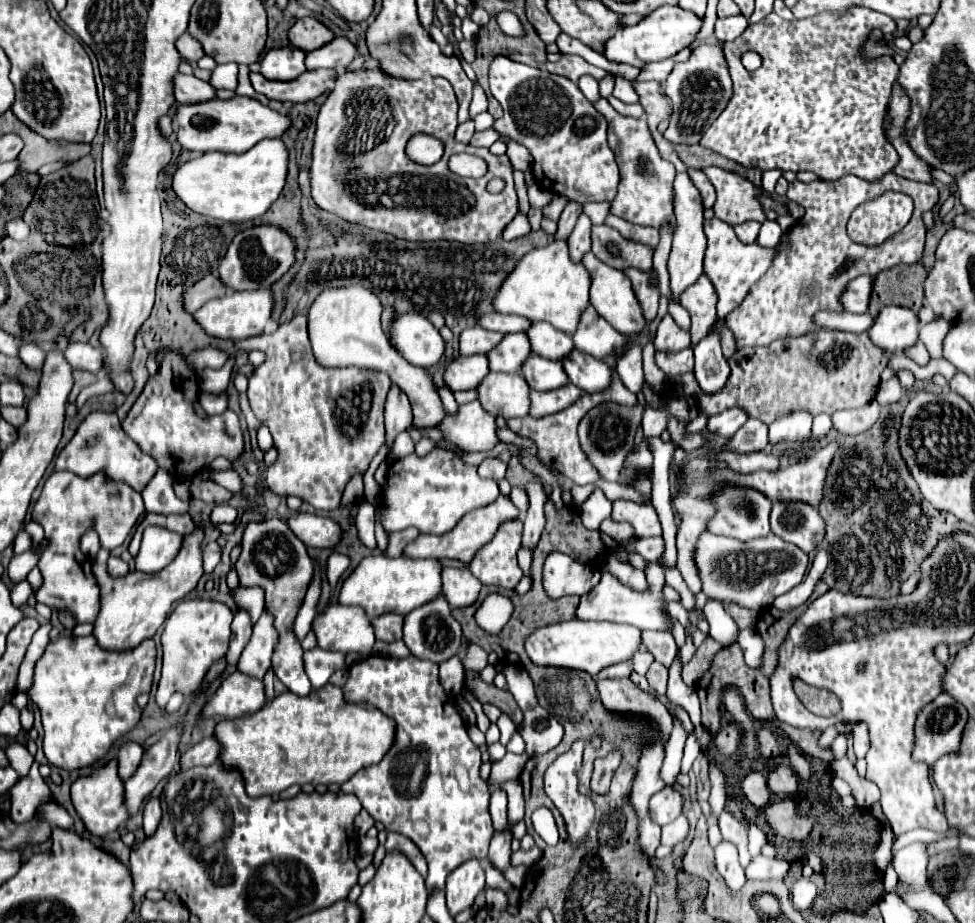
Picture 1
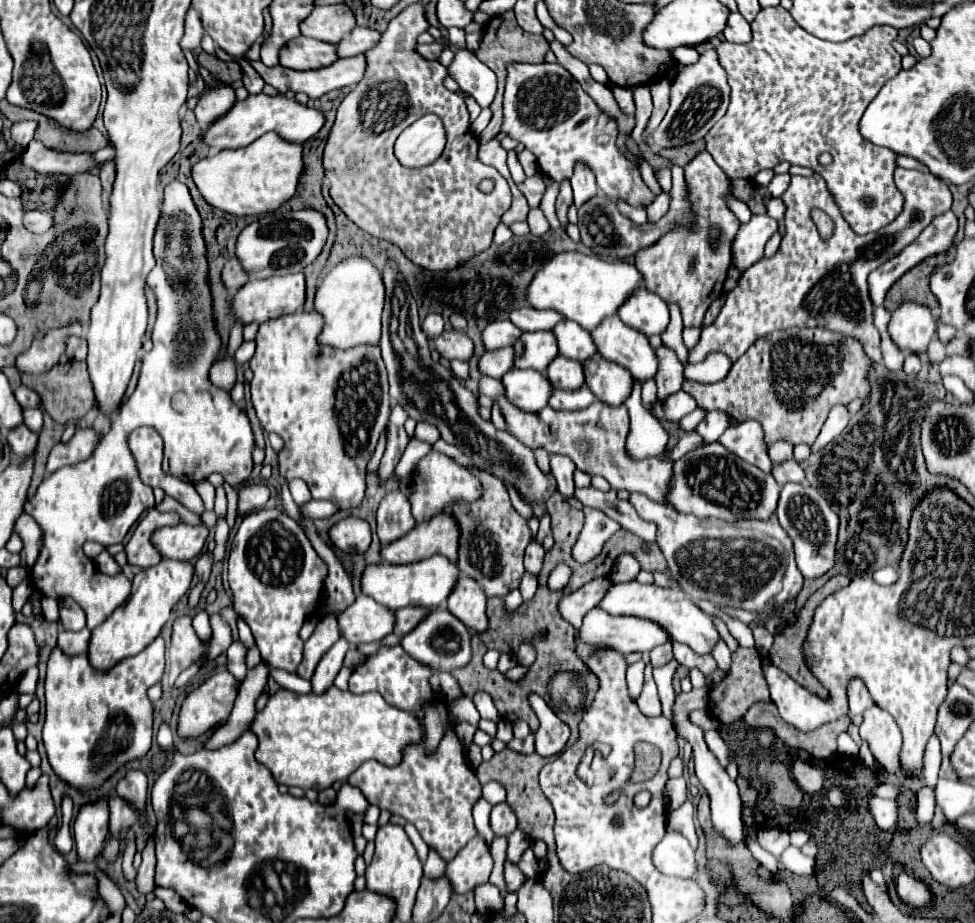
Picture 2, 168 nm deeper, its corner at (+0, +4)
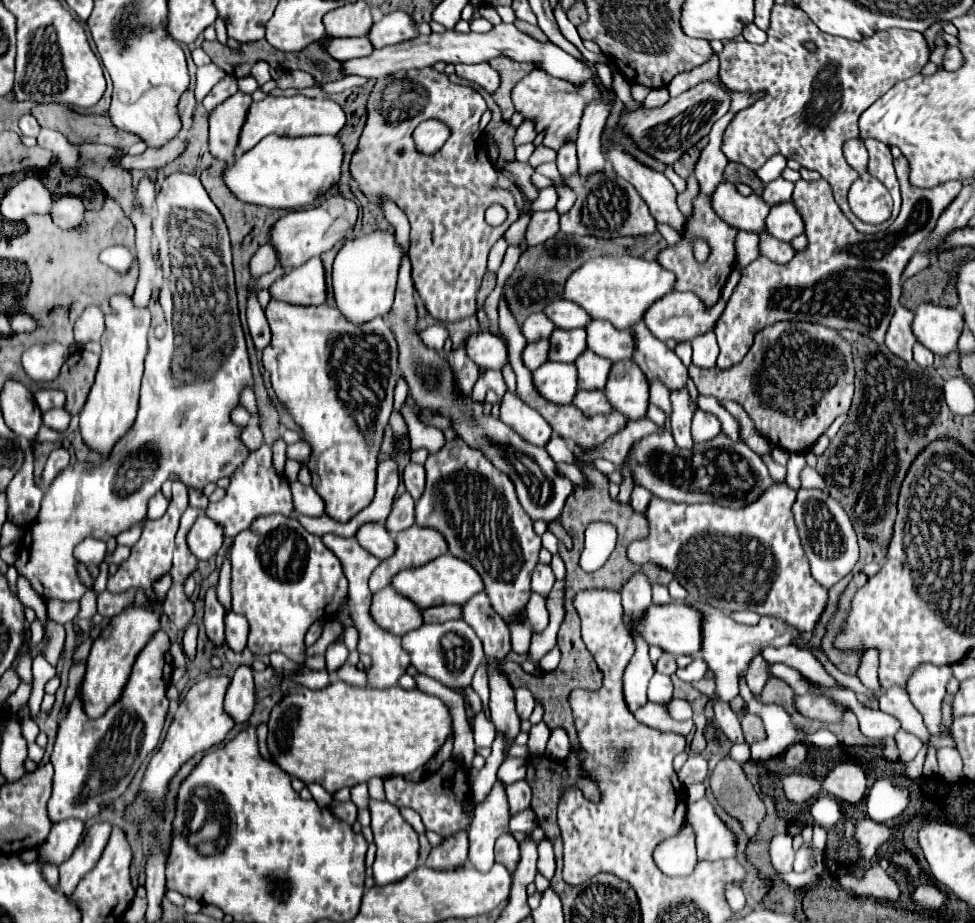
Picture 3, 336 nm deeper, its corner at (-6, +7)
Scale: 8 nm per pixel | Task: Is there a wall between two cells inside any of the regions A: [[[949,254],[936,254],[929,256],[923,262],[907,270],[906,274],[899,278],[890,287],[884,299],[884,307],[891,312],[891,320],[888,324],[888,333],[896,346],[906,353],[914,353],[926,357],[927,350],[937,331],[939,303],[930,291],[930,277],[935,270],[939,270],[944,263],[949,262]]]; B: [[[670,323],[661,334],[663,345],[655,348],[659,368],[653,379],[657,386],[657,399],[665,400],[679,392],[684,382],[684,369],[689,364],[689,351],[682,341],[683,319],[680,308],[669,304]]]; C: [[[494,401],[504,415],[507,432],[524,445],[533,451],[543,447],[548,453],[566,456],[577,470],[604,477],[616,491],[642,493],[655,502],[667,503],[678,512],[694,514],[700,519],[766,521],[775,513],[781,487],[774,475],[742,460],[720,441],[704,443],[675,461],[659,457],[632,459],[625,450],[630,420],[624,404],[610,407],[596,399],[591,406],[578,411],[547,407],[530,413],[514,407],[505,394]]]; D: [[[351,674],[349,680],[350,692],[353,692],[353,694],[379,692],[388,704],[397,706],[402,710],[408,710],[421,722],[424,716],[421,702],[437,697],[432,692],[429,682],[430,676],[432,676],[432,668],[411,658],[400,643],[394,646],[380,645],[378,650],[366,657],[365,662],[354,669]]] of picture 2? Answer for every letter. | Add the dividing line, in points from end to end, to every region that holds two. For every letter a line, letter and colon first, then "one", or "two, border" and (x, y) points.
A: two, border (936, 310), (915, 301), (904, 301), (891, 313)
B: two, border (663, 345), (669, 347), (677, 359), (685, 366)
C: two, border (673, 461), (671, 486), (668, 489), (667, 502)
D: one

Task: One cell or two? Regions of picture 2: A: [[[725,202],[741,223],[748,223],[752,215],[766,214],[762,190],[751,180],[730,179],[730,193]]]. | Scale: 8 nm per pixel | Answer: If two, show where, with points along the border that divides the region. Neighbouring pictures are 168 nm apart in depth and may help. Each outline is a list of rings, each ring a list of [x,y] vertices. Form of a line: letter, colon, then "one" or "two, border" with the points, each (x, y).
A: two, border (730, 193), (741, 199), (753, 214)

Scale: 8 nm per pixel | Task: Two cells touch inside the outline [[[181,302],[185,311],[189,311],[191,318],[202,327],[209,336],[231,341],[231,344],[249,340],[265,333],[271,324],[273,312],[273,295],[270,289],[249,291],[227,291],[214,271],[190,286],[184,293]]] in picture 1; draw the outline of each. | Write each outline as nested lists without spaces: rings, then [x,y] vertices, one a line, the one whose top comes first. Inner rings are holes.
[[[214,271],[205,275],[202,279],[190,286],[184,293],[181,302],[184,303],[185,311],[193,314],[200,309],[206,302],[212,299],[220,298],[227,294],[227,289],[221,280],[215,275]]]
[[[270,289],[249,291],[227,291],[225,296],[212,299],[204,306],[191,314],[194,322],[202,327],[209,336],[231,341],[231,344],[249,340],[265,333],[271,324],[271,313],[273,312],[273,295]]]

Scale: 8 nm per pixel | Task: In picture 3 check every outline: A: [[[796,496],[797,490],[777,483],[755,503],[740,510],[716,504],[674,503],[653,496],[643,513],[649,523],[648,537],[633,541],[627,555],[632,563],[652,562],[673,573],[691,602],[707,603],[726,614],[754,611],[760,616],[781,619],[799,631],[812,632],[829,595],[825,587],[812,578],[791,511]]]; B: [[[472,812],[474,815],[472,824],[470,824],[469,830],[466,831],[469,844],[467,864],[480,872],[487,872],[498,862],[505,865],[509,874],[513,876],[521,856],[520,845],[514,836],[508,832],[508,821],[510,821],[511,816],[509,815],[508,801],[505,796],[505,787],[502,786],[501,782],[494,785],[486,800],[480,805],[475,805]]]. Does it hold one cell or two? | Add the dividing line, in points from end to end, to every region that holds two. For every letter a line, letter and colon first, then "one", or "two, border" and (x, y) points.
A: one
B: two, border (507, 832), (504, 832), (494, 843), (493, 858), (495, 862)

